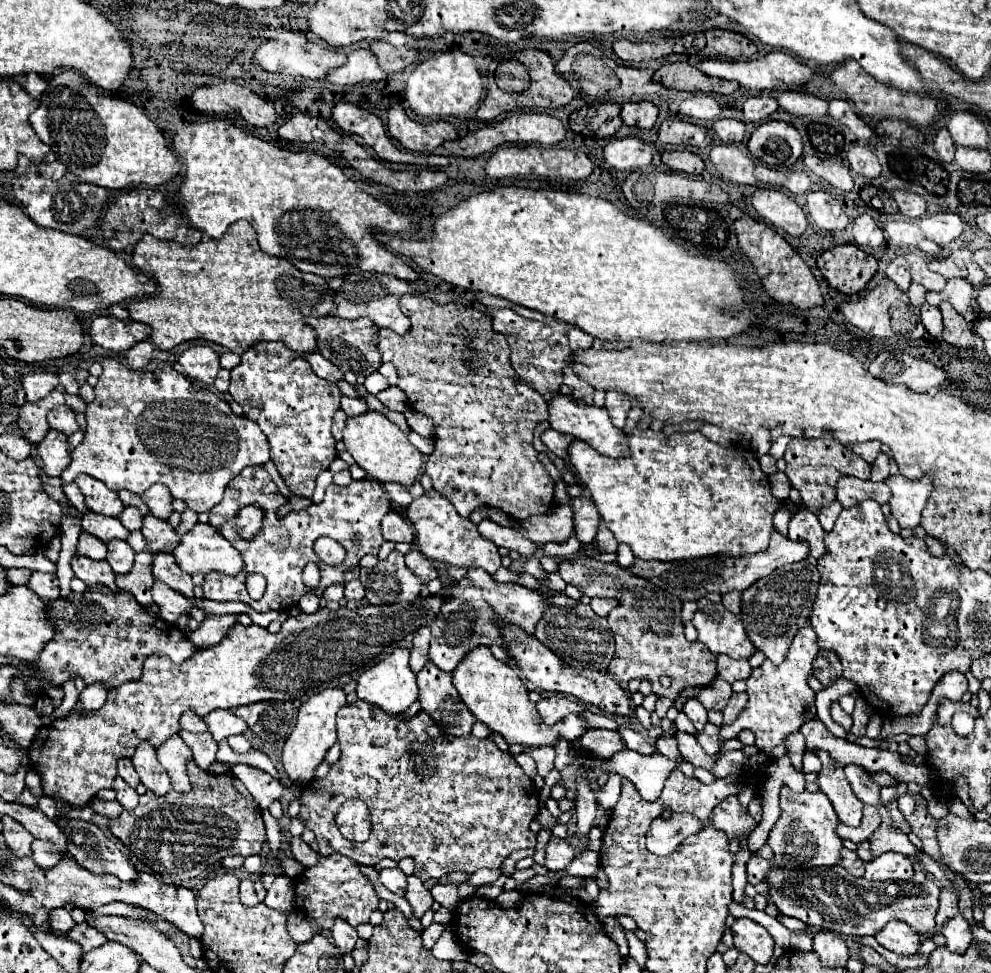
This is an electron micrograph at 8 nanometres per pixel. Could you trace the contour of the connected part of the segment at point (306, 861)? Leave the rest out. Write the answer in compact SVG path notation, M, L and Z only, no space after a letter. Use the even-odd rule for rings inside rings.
M299 837L289 841L289 849L293 853L293 859L297 859L305 867L313 867L313 863L317 863L317 859L319 859L319 855L307 843L303 843Z

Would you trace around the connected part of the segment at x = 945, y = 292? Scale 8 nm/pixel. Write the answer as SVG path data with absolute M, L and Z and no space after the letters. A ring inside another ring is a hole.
M949 279L941 291L929 291L927 301L931 305L939 305L941 301L949 301L953 305L953 309L957 309L963 315L971 307L973 291L975 291L975 287L967 279Z

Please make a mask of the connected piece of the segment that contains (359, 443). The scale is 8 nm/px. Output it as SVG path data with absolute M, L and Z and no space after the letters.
M367 411L357 417L347 417L347 425L343 429L343 443L347 453L351 453L355 463L373 481L379 481L379 483L395 481L405 487L411 487L421 473L423 455L409 443L407 435L401 433L401 429L381 413Z

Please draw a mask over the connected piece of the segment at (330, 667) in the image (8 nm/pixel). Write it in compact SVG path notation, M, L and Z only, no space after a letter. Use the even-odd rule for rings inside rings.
M429 595L429 597L417 597L415 601L409 601L409 603L407 603L407 601L399 601L399 603L393 603L393 605L361 605L361 607L357 607L355 611L351 611L351 609L347 609L347 607L341 607L339 611L331 611L331 609L325 607L325 609L319 609L317 613L313 613L313 615L301 613L301 615L297 615L297 617L289 617L289 619L281 625L281 631L275 633L275 635L269 633L267 629L259 627L259 625L249 625L249 627L235 625L235 627L229 631L229 635L227 635L221 643L217 643L217 645L213 645L213 647L209 647L209 649L199 649L197 655L195 655L193 659L189 659L189 661L185 661L185 663L181 663L181 665L175 665L167 655L151 655L151 657L147 657L147 661L145 661L143 677L141 677L139 681L129 681L129 683L125 683L125 685L119 685L119 687L111 689L111 697L107 699L107 703L103 705L103 709L101 709L99 713L85 715L85 713L81 713L79 709L73 709L67 717L57 719L57 721L53 721L53 723L47 725L47 727L41 727L39 733L35 735L31 747L29 747L31 767L39 773L43 791L45 791L47 795L57 795L57 797L61 797L65 803L69 803L69 805L73 805L73 807L85 807L101 789L111 789L111 787L113 787L113 779L117 777L117 761L119 761L119 759L123 759L123 757L125 757L125 759L131 759L133 753L135 753L135 749L137 749L143 741L149 741L153 747L159 747L167 737L171 737L171 735L177 733L179 717L181 717L187 709L195 709L197 715L205 717L205 715L207 715L209 711L213 711L213 709L235 709L235 707L241 707L241 705L251 705L251 703L259 703L259 701L267 701L267 699L279 699L279 701L293 701L293 699L299 699L299 687L301 687L301 685L311 683L311 681L313 681L313 683L315 683L315 681L333 681L333 679L337 679L337 677L341 677L341 675L347 675L347 673L353 673L353 671L357 671L357 669L363 669L363 667L369 665L387 645L393 645L393 643L403 641L409 633L417 631L417 629L423 627L423 625L429 627L429 625L433 623L433 617L439 613L439 609L441 609L443 603L445 603L445 595L439 595L439 597Z

